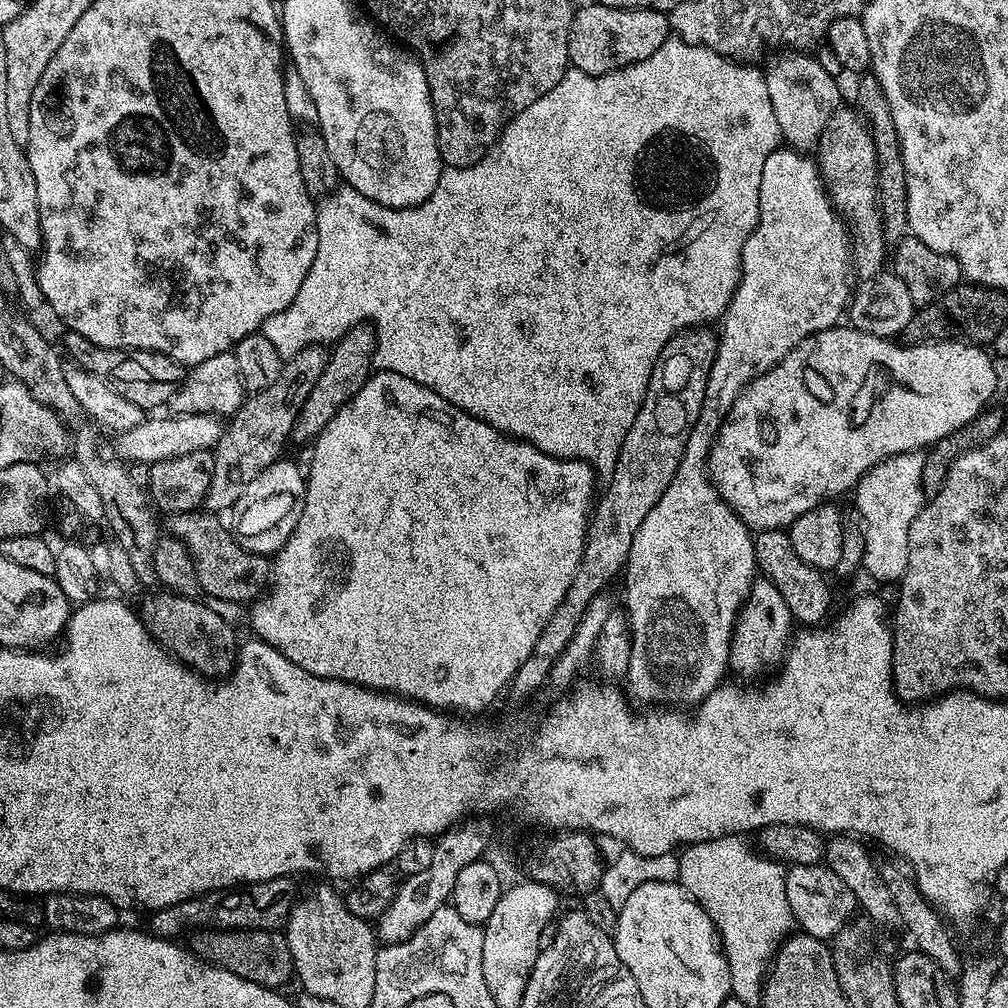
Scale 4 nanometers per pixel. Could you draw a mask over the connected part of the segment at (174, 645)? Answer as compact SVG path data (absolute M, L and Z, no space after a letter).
M163 594L144 600L142 619L152 639L163 646L181 664L206 678L224 678L236 667L238 639L236 632L215 612L196 598Z

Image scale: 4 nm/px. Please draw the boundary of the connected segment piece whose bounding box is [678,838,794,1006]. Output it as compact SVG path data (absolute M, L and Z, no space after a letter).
M725 838L722 840L707 840L701 844L687 845L687 847L679 853L680 879L678 883L681 888L685 888L688 891L692 899L698 901L699 904L707 910L708 916L716 924L716 931L720 934L720 943L724 945L724 957L728 963L728 969L730 970L731 995L737 1000L746 1002L749 1006L756 1006L760 1003L762 985L766 979L766 973L775 957L776 949L784 943L786 937L793 931L794 921L792 911L790 910L790 902L786 902L786 882L784 881L785 865L761 854L759 851L753 850L753 852L751 852L740 840L743 839Z

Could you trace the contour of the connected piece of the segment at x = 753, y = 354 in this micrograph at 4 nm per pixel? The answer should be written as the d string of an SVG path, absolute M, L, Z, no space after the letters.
M781 146L766 158L766 166L762 166L760 217L750 238L746 238L740 281L718 328L716 357L714 366L710 366L698 422L694 422L690 438L686 438L682 462L678 462L678 470L674 470L666 494L662 494L662 498L654 502L654 510L642 518L642 526L638 526L638 534L634 534L634 546L630 546L628 563L624 566L622 604L631 636L627 691L636 692L638 699L652 704L648 706L695 706L720 687L729 671L728 655L736 615L748 596L748 587L758 576L753 533L718 495L708 477L708 451L716 432L733 401L751 380L786 358L807 336L837 327L850 303L848 275L851 277L854 272L850 237L839 212L832 207L832 197L824 187L817 161L808 156L811 155L801 154L791 146Z

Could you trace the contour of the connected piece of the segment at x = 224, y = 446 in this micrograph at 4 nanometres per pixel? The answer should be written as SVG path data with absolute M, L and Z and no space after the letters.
M320 346L303 348L298 354L287 357L279 378L271 386L266 386L266 390L251 393L236 413L230 417L226 424L226 431L221 435L220 441L217 442L212 452L214 474L210 478L210 490L203 502L203 507L207 511L213 514L224 514L227 508L228 511L235 509L242 490L246 490L246 486L250 486L250 482L254 482L254 478L258 478L262 470L270 467L275 460L281 459L283 452L280 451L283 450L284 443L289 443L296 419L300 417L302 406L306 398L310 398L310 390L314 390L322 370L326 370L328 358L329 353Z

